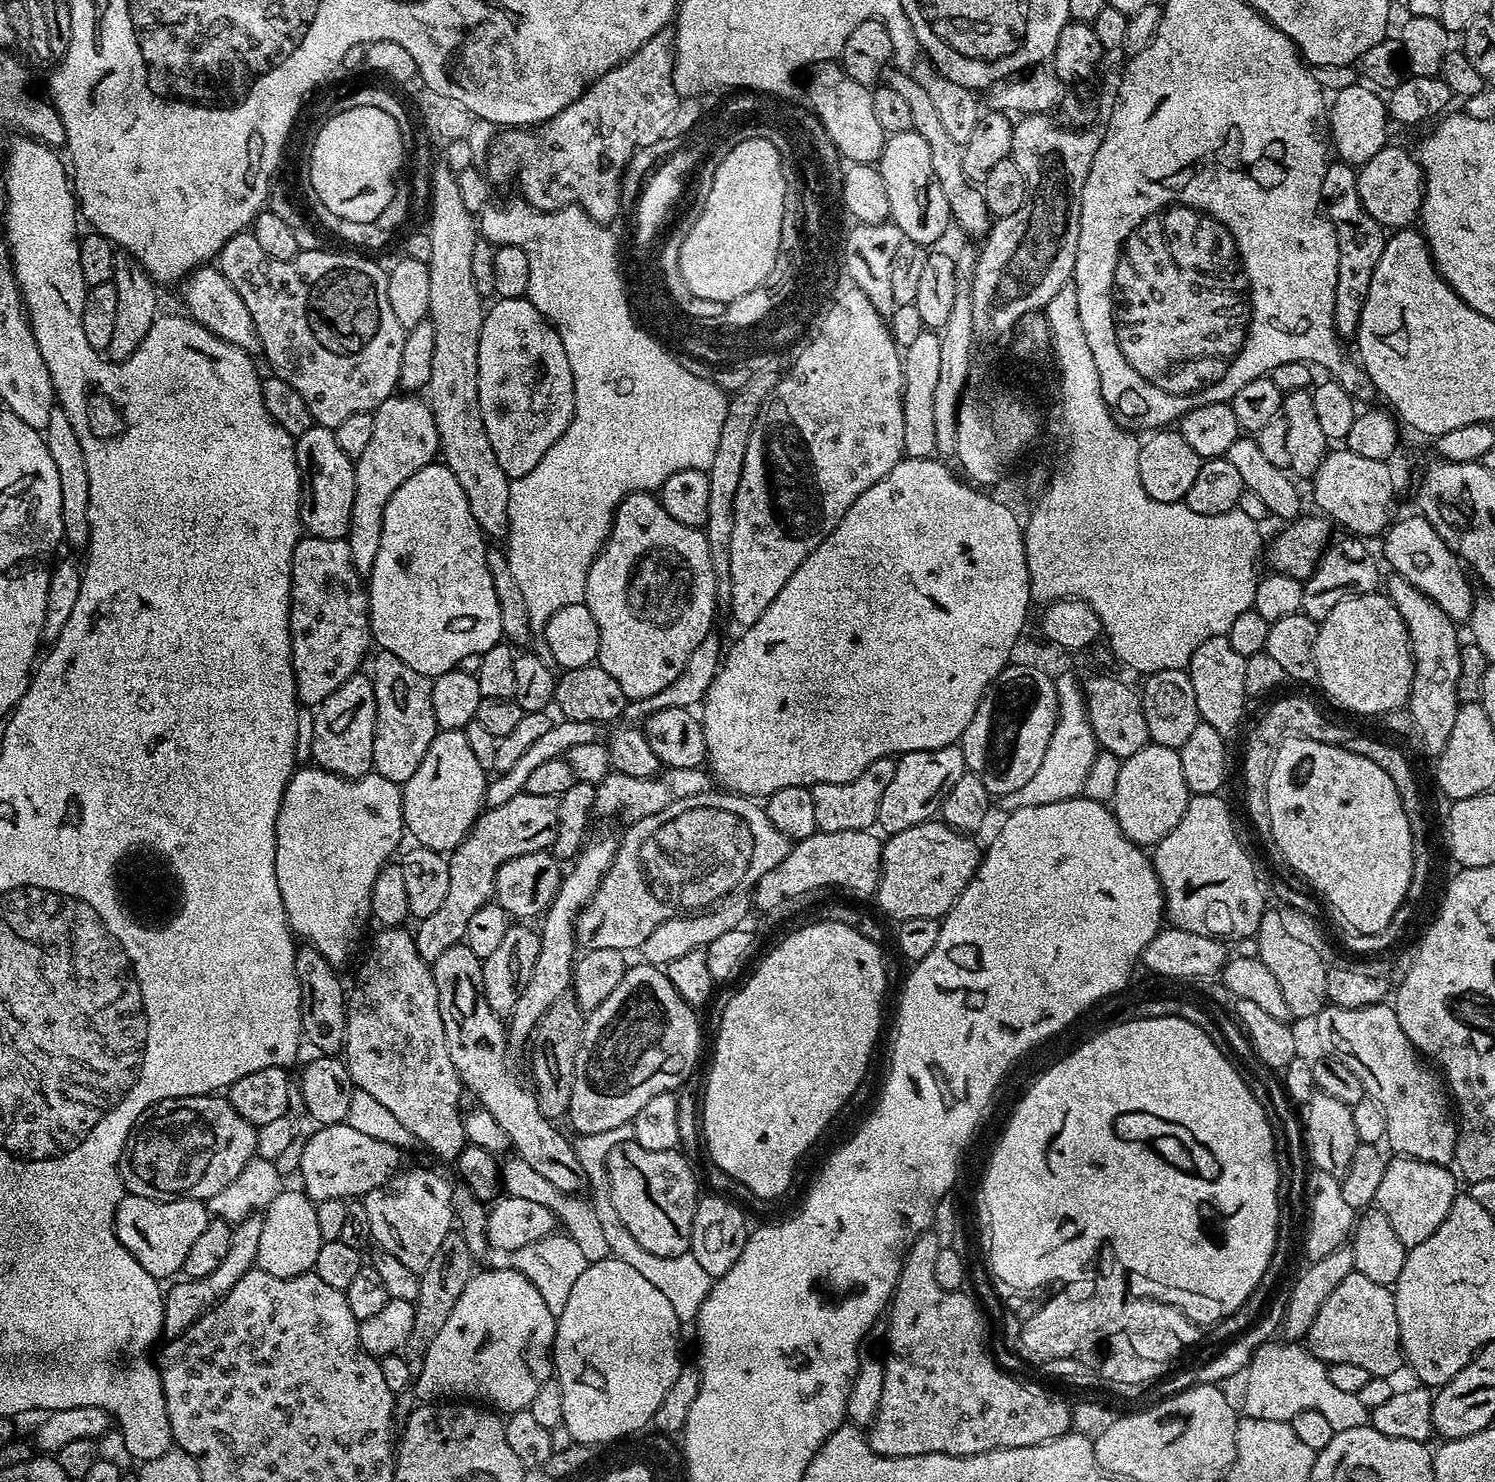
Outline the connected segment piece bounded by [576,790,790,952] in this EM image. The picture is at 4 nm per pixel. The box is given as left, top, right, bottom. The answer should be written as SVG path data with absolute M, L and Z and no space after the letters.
M709 790L676 800L666 806L666 810L633 820L625 828L628 829L624 837L619 837L610 870L606 870L598 890L594 890L584 909L576 915L576 942L581 949L615 952L643 949L646 938L650 938L662 922L679 916L695 916L717 907L735 893L732 891L743 880L748 890L755 889L762 874L774 870L774 866L786 858L790 847L788 836L777 830L755 799L727 790Z

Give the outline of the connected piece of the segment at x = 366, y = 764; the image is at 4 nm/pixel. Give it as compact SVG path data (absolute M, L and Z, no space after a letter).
M357 674L351 676L330 698L321 704L315 705L316 717L312 720L312 760L317 768L325 768L335 776L343 776L345 780L356 780L360 776L369 775L373 771L372 759L374 758L374 734L376 733L376 699L374 686L367 675Z

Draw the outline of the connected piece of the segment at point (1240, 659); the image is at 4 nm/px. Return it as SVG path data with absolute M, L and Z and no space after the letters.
M1227 635L1215 636L1198 650L1190 658L1187 669L1190 682L1194 682L1194 698L1198 702L1198 714L1203 723L1214 726L1218 734L1226 738L1240 728L1240 719L1244 716L1244 703L1246 703L1246 658L1230 646Z

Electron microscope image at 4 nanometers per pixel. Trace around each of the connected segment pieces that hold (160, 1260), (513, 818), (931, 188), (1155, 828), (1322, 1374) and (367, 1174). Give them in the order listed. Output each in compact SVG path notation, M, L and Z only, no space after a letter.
M125 1194L116 1207L116 1237L142 1262L146 1274L164 1282L167 1276L183 1269L190 1246L206 1230L209 1219L208 1205L203 1200L151 1200Z
M523 791L502 806L485 807L463 842L448 856L450 887L442 906L438 906L430 918L415 925L418 954L431 962L442 950L450 950L450 946L461 943L467 937L471 916L493 899L500 867L510 862L510 858L551 849L557 834L558 799L555 796Z
M893 131L885 139L884 149L878 161L882 182L886 182L886 198L890 198L890 220L898 226L905 240L913 240L932 246L950 228L946 194L934 178L934 166L930 163L930 146L926 146L922 134Z
M1149 742L1138 754L1123 757L1110 807L1124 837L1141 846L1155 846L1182 822L1189 799L1179 751Z
M1271 1340L1252 1356L1247 1370L1248 1385L1243 1413L1262 1421L1289 1423L1302 1410L1318 1410L1326 1416L1330 1426L1338 1433L1342 1430L1365 1427L1370 1420L1369 1409L1362 1406L1356 1394L1344 1391L1330 1381L1328 1367L1301 1343Z
M346 1122L323 1125L315 1130L313 1135L307 1137L298 1164L302 1190L313 1203L328 1201L330 1198L362 1198L370 1190L384 1185L401 1167L401 1149L390 1143L379 1142L376 1138L367 1137Z

